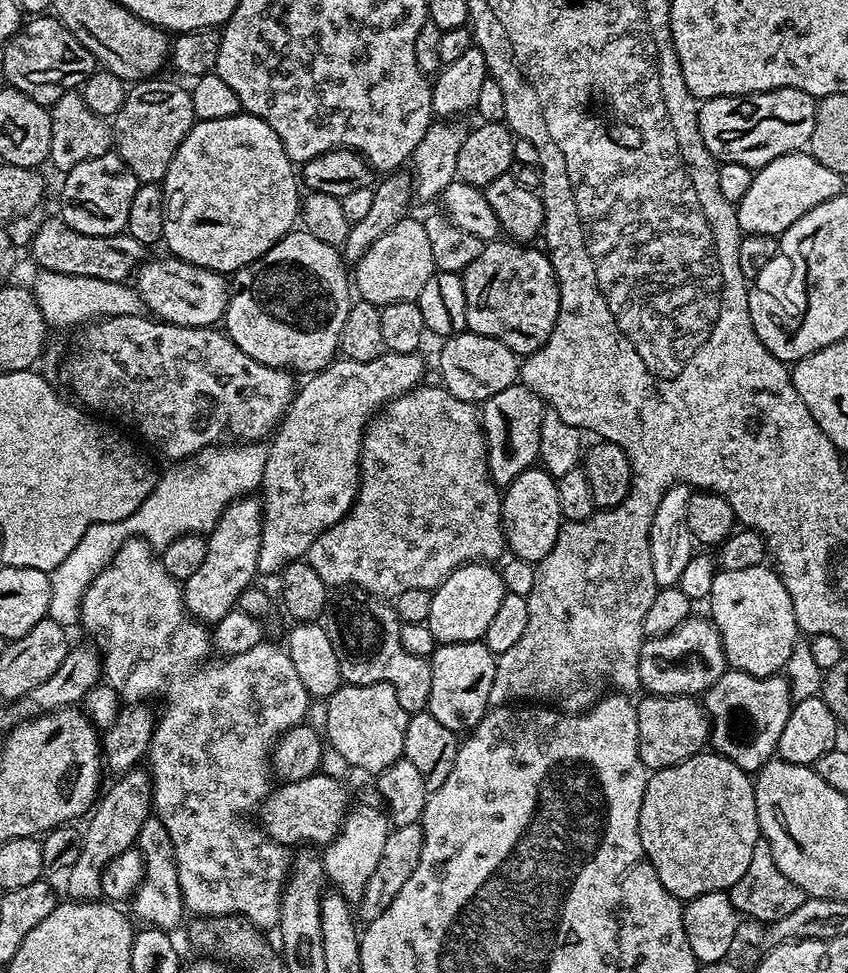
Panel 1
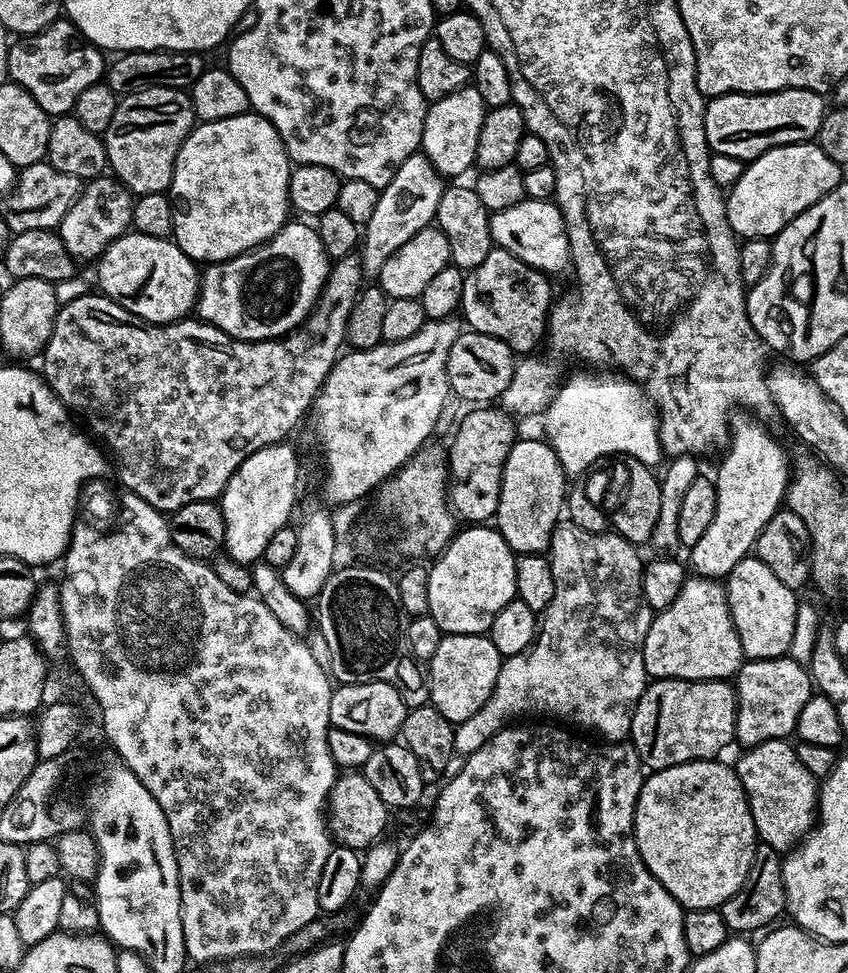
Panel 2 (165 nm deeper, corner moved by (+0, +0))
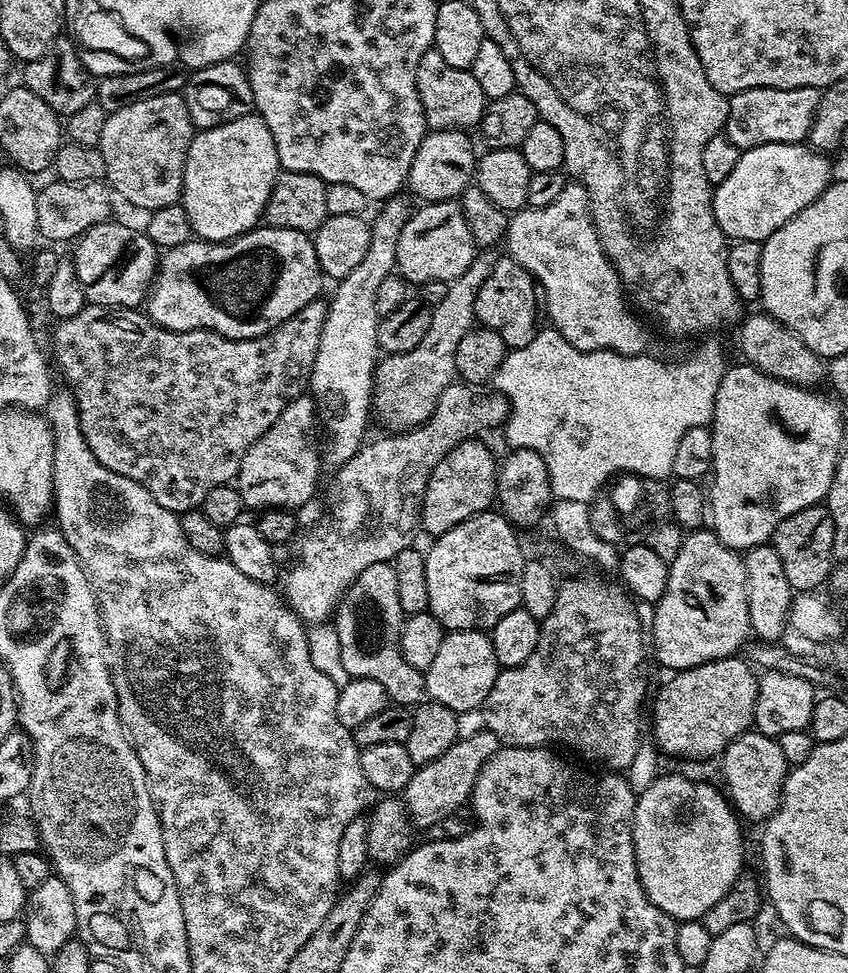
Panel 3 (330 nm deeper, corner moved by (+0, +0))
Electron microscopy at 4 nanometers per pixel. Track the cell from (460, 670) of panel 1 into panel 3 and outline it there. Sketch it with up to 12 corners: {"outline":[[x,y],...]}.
{"outline":[[445,631],[427,699],[458,714],[490,694],[500,663],[487,631]]}

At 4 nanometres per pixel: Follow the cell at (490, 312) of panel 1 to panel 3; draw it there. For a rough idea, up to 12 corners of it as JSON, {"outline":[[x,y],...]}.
{"outline":[[504,254],[474,298],[508,349],[540,333],[536,277]]}

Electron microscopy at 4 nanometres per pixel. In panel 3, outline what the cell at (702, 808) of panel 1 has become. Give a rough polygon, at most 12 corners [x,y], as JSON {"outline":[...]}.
{"outline":[[660,774],[636,797],[650,902],[703,921],[745,871],[727,795]]}

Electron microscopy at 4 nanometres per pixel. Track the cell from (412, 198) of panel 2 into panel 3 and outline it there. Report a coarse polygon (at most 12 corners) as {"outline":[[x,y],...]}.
{"outline":[[383,201],[335,285],[308,379],[325,469],[365,443],[381,317],[410,207]]}

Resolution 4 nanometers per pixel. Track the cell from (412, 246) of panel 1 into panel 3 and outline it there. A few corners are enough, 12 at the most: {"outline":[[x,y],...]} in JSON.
{"outline":[[459,199],[421,203],[398,234],[409,285],[450,282],[478,251]]}

